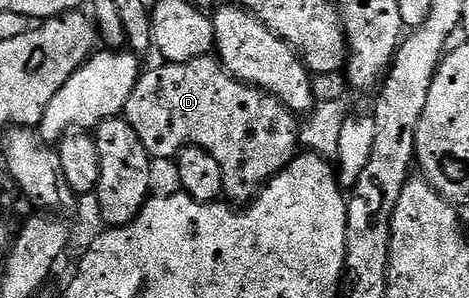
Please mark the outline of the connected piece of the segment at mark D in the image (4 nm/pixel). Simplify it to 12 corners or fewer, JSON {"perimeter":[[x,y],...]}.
{"perimeter":[[211,55],[140,74],[125,108],[156,160],[184,147],[254,200],[300,150],[277,96]]}

